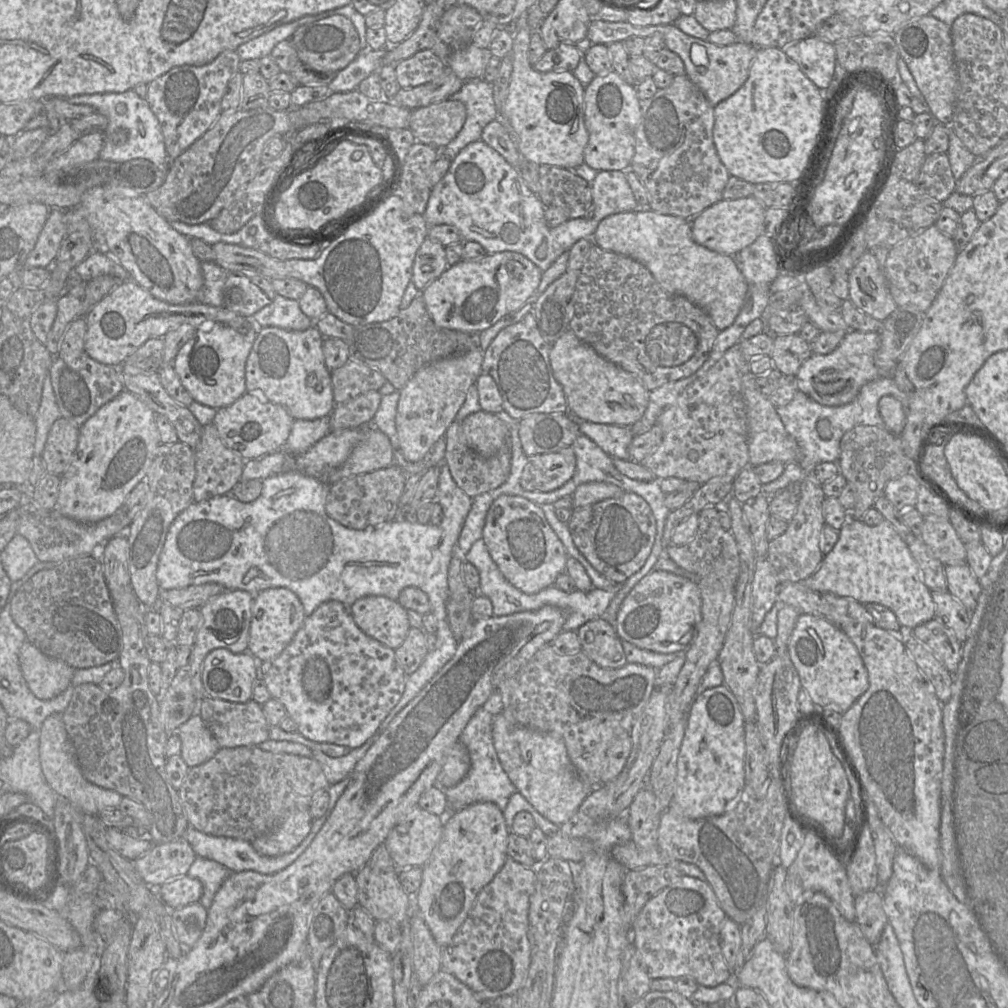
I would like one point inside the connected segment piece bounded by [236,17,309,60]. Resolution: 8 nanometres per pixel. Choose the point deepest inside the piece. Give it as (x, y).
(261, 46)

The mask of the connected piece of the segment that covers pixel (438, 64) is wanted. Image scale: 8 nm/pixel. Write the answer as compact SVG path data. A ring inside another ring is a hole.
M426 49L394 66L401 88L413 88L440 77L445 72L447 65L432 50Z

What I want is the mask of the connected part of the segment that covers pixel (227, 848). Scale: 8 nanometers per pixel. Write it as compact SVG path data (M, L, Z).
M350 775L345 779L341 780L340 782L329 786L329 807L327 812L322 817L313 820L309 834L295 849L293 849L289 853L280 856L269 857L260 855L248 841L230 837L209 835L195 829L190 825L188 826L182 837L190 844L197 856L216 861L225 866L231 872L251 870L261 874L275 874L291 865L307 849L316 834L319 832L319 830L329 818L332 810L335 807L336 802L343 794L349 783Z

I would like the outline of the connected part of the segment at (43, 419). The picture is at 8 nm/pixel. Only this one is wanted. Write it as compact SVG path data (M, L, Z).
M50 371L45 377L42 391L42 399L35 416L36 438L34 444L34 455L41 456L53 423L62 417L56 396L52 386Z

